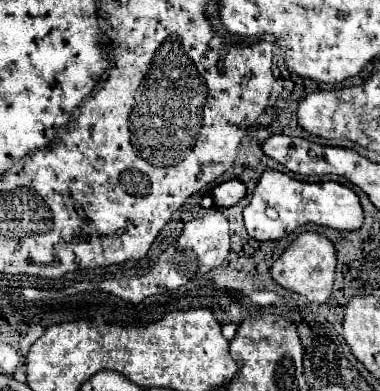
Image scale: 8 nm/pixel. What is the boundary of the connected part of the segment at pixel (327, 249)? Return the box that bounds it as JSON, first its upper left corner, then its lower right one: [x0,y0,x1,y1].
[270,231,336,303]

